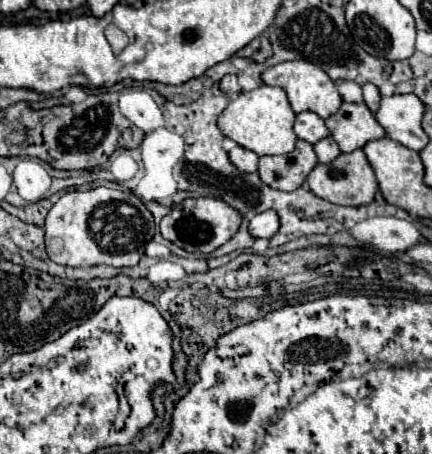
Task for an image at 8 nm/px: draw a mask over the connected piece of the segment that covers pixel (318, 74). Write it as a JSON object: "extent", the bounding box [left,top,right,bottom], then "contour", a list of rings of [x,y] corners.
{"extent":[262,60,342,118],"contour":[[[296,60],[296,62],[282,62],[278,66],[272,66],[268,68],[264,74],[262,74],[262,80],[268,84],[268,86],[280,86],[286,90],[288,94],[288,100],[290,100],[290,106],[292,110],[298,114],[298,112],[314,112],[318,114],[320,118],[330,118],[330,114],[336,114],[338,112],[338,106],[342,106],[342,96],[334,84],[334,80],[318,66],[314,66],[312,62],[306,62],[306,60]]]}

